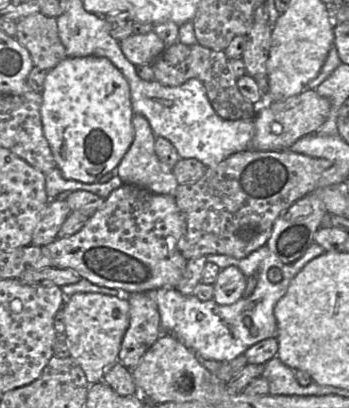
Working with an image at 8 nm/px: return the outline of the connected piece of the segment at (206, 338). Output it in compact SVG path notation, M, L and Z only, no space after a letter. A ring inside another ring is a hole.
M312 243L304 254L292 263L285 264L266 246L263 245L248 256L237 259L227 255L210 254L207 262L216 264L220 269L236 266L246 276L258 274L257 284L253 293L242 297L230 305L219 305L213 299L200 301L195 295L183 295L176 288L159 288L153 290L160 325L163 333L174 335L187 348L194 351L205 360L230 361L243 354L252 345L271 337L276 337L277 322L274 316L275 304L281 299L291 280L312 259L323 254L325 249L317 243ZM271 268L281 270L282 279L272 283L268 279Z

